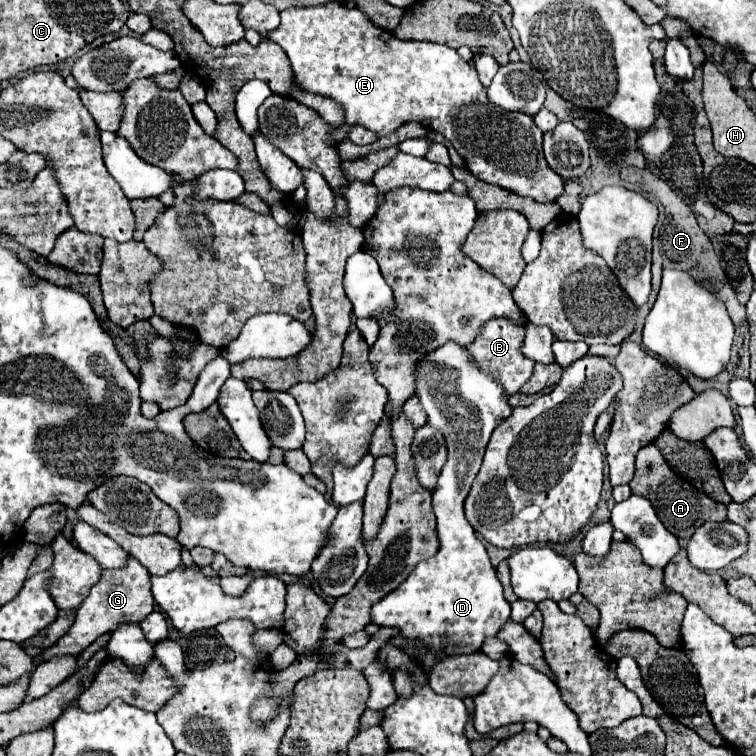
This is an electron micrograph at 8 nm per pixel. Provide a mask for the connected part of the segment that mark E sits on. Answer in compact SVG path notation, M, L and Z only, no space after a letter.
M342 2L286 8L280 12L280 26L274 28L268 38L288 54L298 90L332 98L342 106L344 124L334 126L328 132L328 140L334 144L348 138L352 126L364 126L382 138L406 122L418 122L450 140L456 152L464 158L466 168L488 184L496 184L518 196L528 196L538 204L554 202L564 192L562 178L552 172L544 160L542 130L530 116L520 112L506 112L490 104L486 98L486 88L480 84L474 66L464 62L454 48L426 40L400 40L392 36L392 32L372 26L360 10L348 8Z

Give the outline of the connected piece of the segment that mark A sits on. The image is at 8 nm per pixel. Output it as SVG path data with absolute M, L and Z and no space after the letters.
M648 444L638 452L638 456L636 456L636 474L630 480L630 488L632 488L632 494L640 494L640 496L646 496L650 500L650 504L654 506L662 524L676 538L692 536L692 530L696 530L700 524L704 524L708 520L714 520L714 522L726 520L726 508L722 510L720 502L714 502L712 498L708 498L704 492L696 490L690 482L680 480L670 470L670 466L666 464L666 460L664 460L662 452L656 448L656 444Z

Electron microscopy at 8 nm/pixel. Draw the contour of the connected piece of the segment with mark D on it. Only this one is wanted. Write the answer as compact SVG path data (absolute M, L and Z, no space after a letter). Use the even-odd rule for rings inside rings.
M452 340L422 356L416 364L414 380L416 396L428 416L428 426L444 436L448 448L448 460L432 492L440 550L430 560L416 564L412 574L396 590L372 604L372 622L398 628L400 634L390 644L406 648L426 670L444 656L478 652L484 638L496 636L500 626L510 618L510 604L502 594L496 570L490 564L484 544L464 516L464 498L480 470L492 428L512 408L500 380L476 364L466 346ZM406 640L422 640L432 652L416 652L404 644Z

